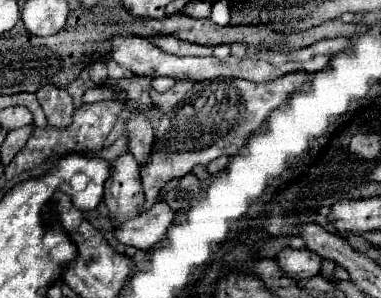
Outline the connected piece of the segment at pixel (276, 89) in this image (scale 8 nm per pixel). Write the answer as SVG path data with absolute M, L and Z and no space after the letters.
M292 72L292 74L280 76L272 82L260 82L260 84L240 80L240 78L212 78L212 80L204 80L204 82L194 84L194 88L180 100L180 104L176 104L172 112L162 116L162 120L156 128L156 134L154 134L152 154L140 166L140 180L142 180L142 188L144 188L144 198L146 198L144 210L148 210L156 204L158 194L166 186L166 182L186 176L196 164L206 166L218 156L234 156L250 140L250 136L260 130L266 116L272 110L276 110L282 104L282 100L286 100L308 78L310 78L310 74L306 74L306 72Z

